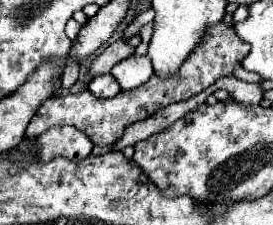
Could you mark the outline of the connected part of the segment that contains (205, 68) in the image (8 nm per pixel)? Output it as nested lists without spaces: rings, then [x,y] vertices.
[[[217,22],[207,32],[207,38],[203,38],[203,44],[199,44],[199,48],[193,50],[191,58],[187,58],[187,62],[183,62],[183,66],[181,66],[179,74],[175,74],[175,78],[169,78],[167,82],[159,82],[159,78],[153,76],[151,82],[147,82],[147,86],[143,86],[139,90],[119,92],[119,98],[109,98],[109,100],[99,100],[89,90],[85,90],[81,94],[67,94],[67,96],[55,96],[55,98],[51,96],[37,108],[33,120],[27,126],[25,138],[37,138],[39,134],[43,134],[55,126],[75,126],[77,130],[87,134],[87,138],[95,146],[111,146],[115,142],[115,138],[119,138],[119,134],[123,134],[125,126],[129,126],[131,122],[145,120],[151,114],[159,112],[161,108],[165,108],[173,102],[187,100],[187,98],[199,94],[201,90],[211,86],[211,82],[215,82],[215,78],[231,76],[233,68],[247,54],[249,54],[247,42],[243,42],[235,34],[233,28],[225,26],[223,22]]]

